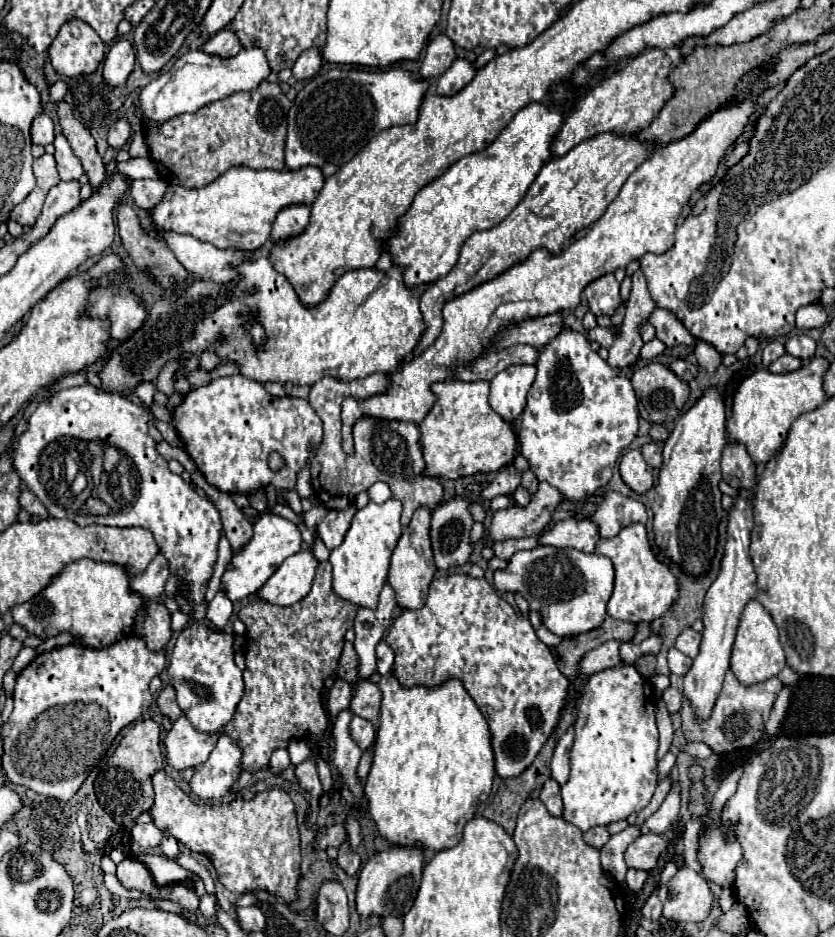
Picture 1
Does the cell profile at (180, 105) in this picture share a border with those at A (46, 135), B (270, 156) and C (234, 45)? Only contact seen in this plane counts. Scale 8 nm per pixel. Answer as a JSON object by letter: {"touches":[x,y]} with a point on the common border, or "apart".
{"A":"apart","B":{"touches":[198,109]},"C":{"touches":[219,55]}}

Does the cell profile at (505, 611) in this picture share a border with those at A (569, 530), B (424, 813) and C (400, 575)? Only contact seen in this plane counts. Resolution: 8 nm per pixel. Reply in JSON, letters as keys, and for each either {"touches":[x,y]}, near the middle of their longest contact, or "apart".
{"A":"apart","B":{"touches":[469,695]},"C":{"touches":[425,596]}}

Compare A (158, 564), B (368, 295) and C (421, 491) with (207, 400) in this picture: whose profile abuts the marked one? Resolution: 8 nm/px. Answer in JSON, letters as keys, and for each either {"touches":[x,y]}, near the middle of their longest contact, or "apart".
{"A":"apart","B":{"touches":[249,378]},"C":{"touches":[322,426]}}

